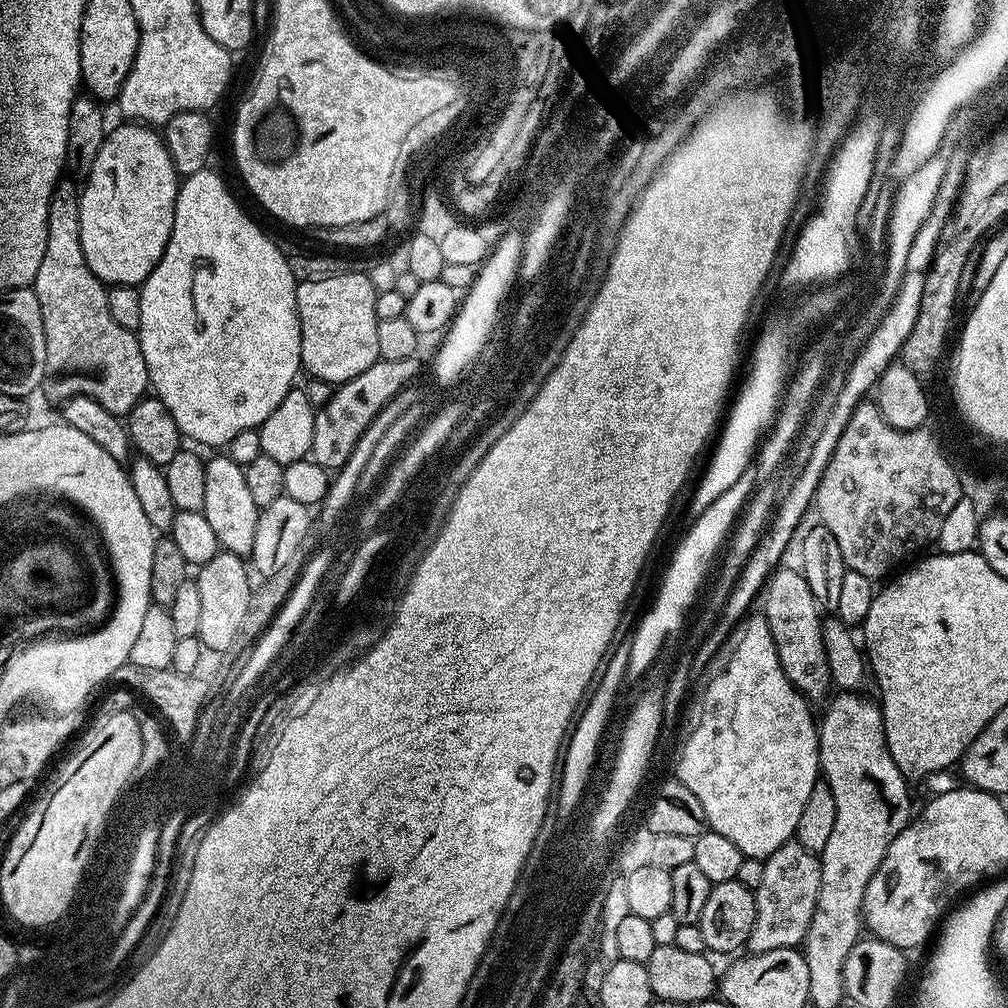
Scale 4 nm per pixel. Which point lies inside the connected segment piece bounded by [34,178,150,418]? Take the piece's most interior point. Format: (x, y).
(88, 353)

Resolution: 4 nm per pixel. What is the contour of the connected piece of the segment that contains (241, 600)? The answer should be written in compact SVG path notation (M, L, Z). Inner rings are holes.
M220 550L217 555L198 568L194 579L200 592L202 615L198 630L200 643L221 654L226 653L230 642L234 642L237 629L241 627L254 584L248 581L250 568L241 557L232 552Z

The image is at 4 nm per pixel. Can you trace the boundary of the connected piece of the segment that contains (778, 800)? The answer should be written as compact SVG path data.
M763 614L749 615L743 621L743 628L728 665L709 682L704 692L700 721L680 752L674 776L702 802L711 831L730 838L744 857L764 860L796 835L806 798L810 798L810 790L814 790L821 775L820 733L817 717L812 717L813 705L786 678L786 670L778 662L778 650L774 638L770 638L766 618Z

